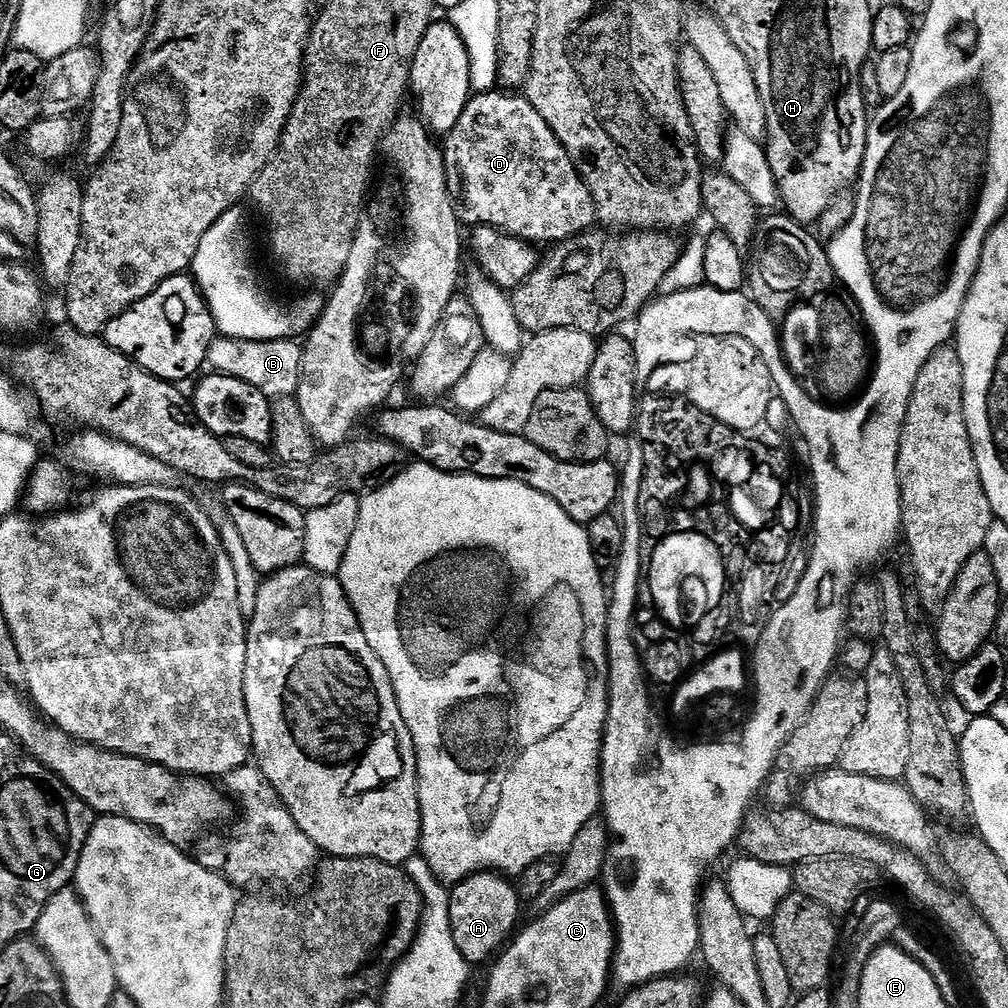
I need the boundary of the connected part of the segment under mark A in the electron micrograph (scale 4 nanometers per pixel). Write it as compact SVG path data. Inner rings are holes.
M489 870L464 877L450 892L450 926L454 934L454 942L458 946L462 958L472 966L482 963L483 960L491 961L505 947L509 937L517 931L518 925L521 923L521 921L519 922L520 907L522 907L522 901L515 883L501 873Z

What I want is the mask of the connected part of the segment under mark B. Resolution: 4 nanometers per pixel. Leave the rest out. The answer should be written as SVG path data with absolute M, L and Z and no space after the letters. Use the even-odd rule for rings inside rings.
M217 335L212 341L207 367L213 373L232 375L242 382L250 383L255 389L269 398L295 396L300 385L300 371L304 353L295 339L286 340L239 340L229 336Z

